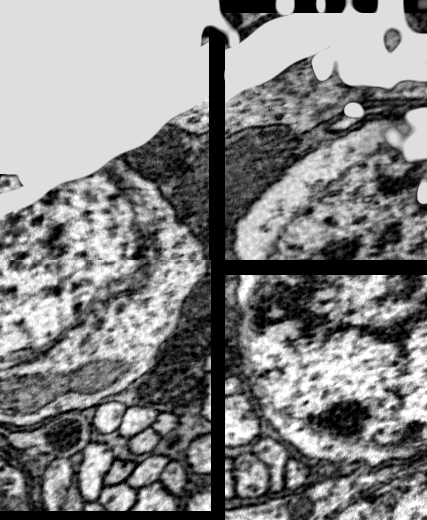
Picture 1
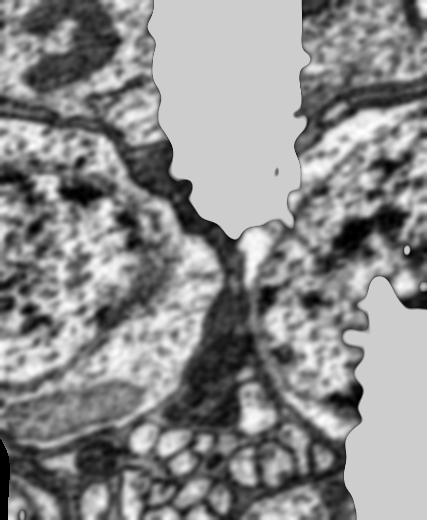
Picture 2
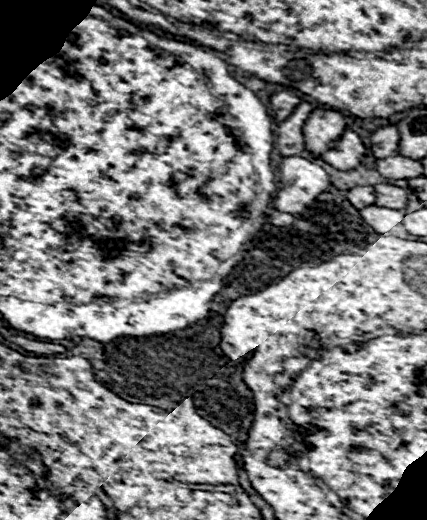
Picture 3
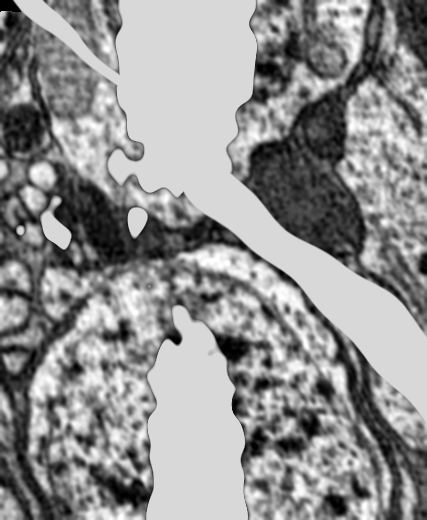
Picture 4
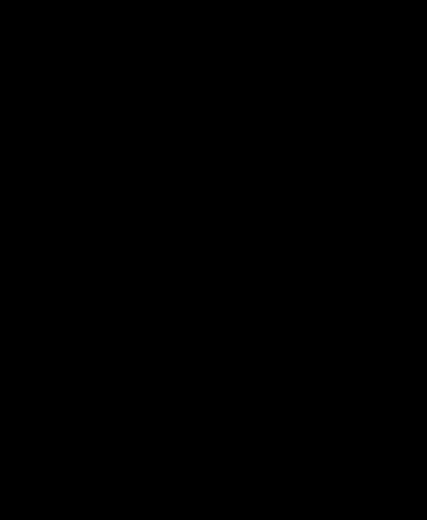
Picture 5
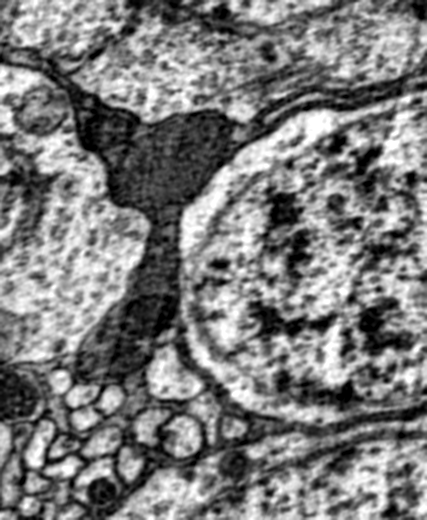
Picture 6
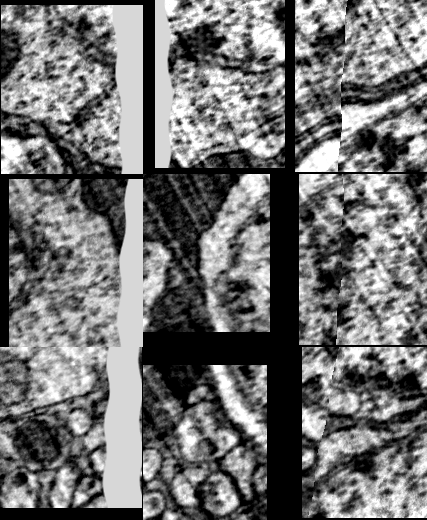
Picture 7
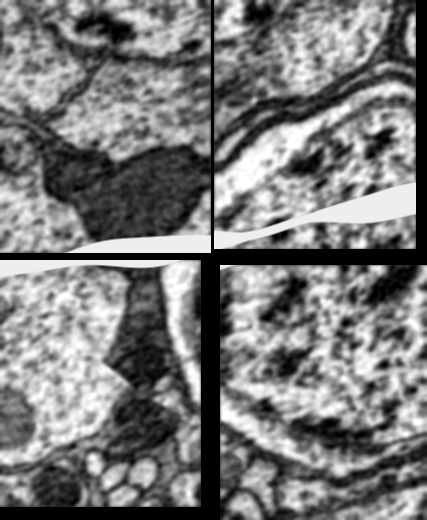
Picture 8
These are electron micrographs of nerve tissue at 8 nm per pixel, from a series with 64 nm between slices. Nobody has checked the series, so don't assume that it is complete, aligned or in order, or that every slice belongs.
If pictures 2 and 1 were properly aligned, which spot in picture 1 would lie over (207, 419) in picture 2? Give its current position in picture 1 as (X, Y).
(171, 401)

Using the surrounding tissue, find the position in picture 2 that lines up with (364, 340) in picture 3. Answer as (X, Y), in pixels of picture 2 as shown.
(104, 312)

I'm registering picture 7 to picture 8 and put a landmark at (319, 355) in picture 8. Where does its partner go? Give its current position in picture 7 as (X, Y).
(368, 301)

